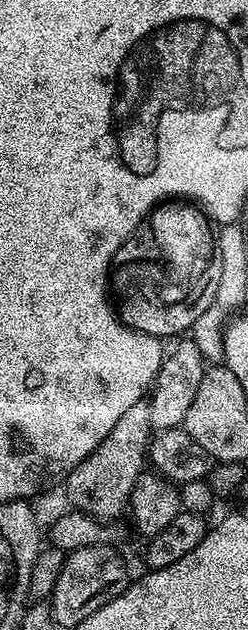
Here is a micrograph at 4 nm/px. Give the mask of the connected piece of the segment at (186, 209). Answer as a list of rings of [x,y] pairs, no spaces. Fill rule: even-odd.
[[[176,199],[160,203],[151,212],[148,222],[154,231],[154,237],[167,267],[166,281],[158,293],[159,300],[165,306],[182,303],[214,256],[216,243],[214,233],[210,231],[211,222],[206,213],[195,204]]]

